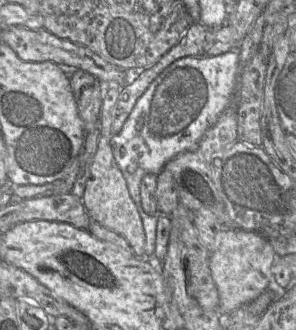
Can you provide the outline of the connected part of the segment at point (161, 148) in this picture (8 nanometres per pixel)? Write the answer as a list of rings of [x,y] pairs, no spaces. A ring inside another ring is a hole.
[[[239,49],[216,56],[178,59],[152,81],[136,102],[121,131],[111,139],[114,159],[143,221],[146,258],[157,270],[162,269],[162,262],[155,256],[158,216],[144,212],[140,192],[142,178],[146,174],[158,175],[178,154],[196,151],[204,133],[235,100],[239,77]]]

